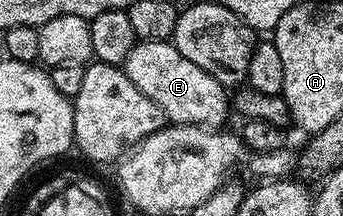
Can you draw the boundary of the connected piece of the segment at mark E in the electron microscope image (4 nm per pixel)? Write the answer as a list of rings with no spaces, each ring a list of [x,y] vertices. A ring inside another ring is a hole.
[[[136,41],[133,52],[129,52],[127,61],[123,63],[121,69],[124,74],[129,76],[129,80],[133,80],[133,84],[142,94],[149,96],[149,100],[153,100],[159,105],[164,119],[168,123],[176,126],[205,126],[208,128],[219,128],[226,123],[223,121],[227,118],[227,110],[229,114],[228,87],[222,86],[217,79],[209,76],[209,72],[205,72],[205,68],[197,68],[197,64],[193,64],[193,60],[185,60],[185,56],[181,56],[181,52],[177,52],[177,48],[170,41]]]

